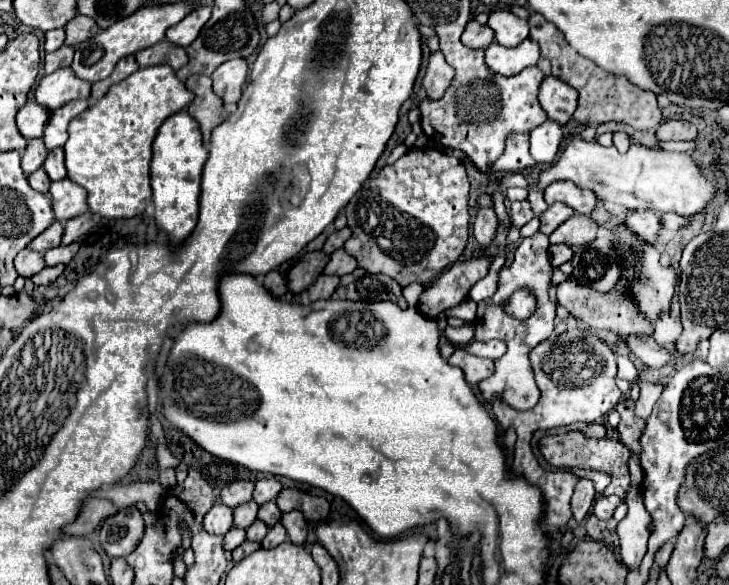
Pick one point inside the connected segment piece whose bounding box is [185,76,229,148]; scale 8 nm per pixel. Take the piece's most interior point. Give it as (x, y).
(207, 108)

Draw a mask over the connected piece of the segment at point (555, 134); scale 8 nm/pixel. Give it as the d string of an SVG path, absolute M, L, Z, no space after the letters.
M545 120L531 132L531 154L539 164L551 164L557 156L563 128L555 120Z

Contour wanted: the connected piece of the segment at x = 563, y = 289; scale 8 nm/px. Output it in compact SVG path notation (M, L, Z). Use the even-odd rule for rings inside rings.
M569 276L565 282L561 282L557 286L557 300L563 308L569 310L569 314L573 318L577 318L587 330L607 330L613 332L617 338L621 338L623 342L631 336L631 334L641 334L641 336L651 336L653 334L653 324L651 320L639 310L629 286L623 288L613 288L609 292L599 292L595 288L591 288L589 284L581 284L575 280L575 276Z

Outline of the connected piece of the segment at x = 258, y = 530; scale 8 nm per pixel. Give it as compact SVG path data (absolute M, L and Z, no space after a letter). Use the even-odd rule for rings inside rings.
M255 520L249 528L247 528L247 540L255 540L255 542L261 542L267 534L267 524L261 522L261 520Z

